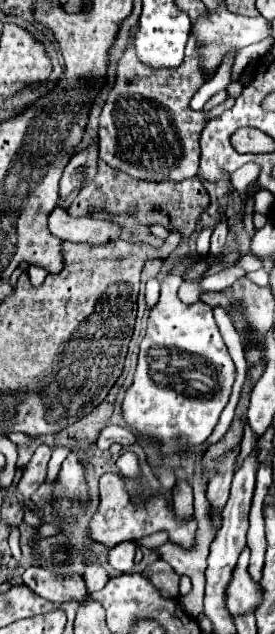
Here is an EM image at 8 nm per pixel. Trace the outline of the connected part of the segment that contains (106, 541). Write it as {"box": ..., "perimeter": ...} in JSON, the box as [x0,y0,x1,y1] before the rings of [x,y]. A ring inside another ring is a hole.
{"box":[88,474,196,550],"perimeter":[[[104,474],[100,478],[100,506],[88,524],[88,536],[94,542],[98,542],[106,548],[114,548],[120,542],[139,540],[144,536],[160,532],[160,530],[166,530],[168,540],[176,546],[182,546],[184,550],[190,550],[196,542],[196,518],[194,518],[194,514],[186,520],[180,520],[176,516],[174,508],[160,494],[150,496],[144,504],[132,504],[122,476]]]}

